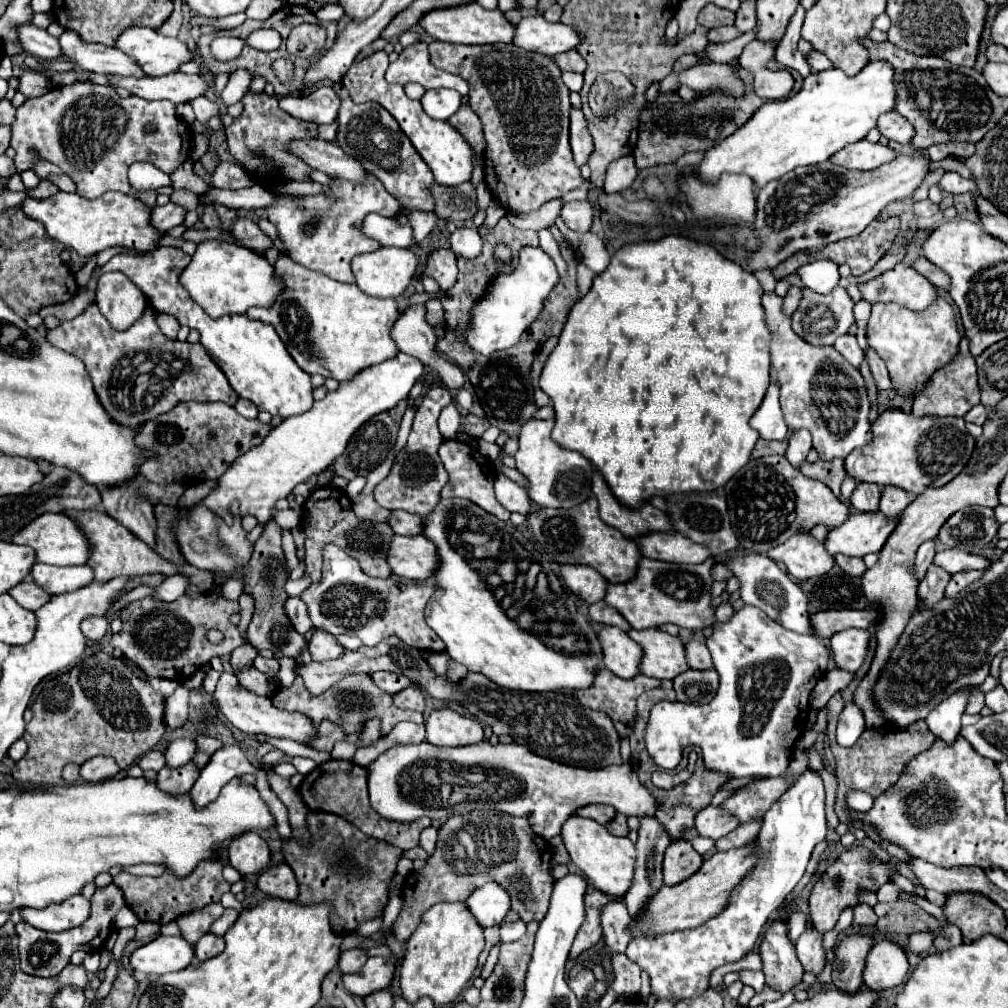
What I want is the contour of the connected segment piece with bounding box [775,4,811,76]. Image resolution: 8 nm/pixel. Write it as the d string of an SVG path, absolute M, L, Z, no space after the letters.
M799 4L795 14L791 16L789 24L787 24L787 30L783 34L783 38L779 40L779 46L777 46L777 62L783 64L783 66L789 66L789 68L795 68L797 72L801 72L803 76L807 76L811 72L805 56L797 50L797 42L801 38L801 24L803 24L803 18L805 18L805 8Z

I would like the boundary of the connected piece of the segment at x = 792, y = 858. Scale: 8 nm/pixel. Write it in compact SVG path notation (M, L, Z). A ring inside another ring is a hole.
M803 772L799 782L767 810L761 832L755 840L755 866L731 890L727 906L703 926L665 934L663 938L633 938L627 946L627 958L649 974L651 994L657 1000L691 1000L709 988L709 976L715 968L745 958L759 942L759 936L771 914L783 904L787 894L803 878L813 848L827 836L825 826L825 790L817 772Z

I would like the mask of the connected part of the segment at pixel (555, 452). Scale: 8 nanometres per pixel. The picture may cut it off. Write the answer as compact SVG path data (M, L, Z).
M531 418L527 426L523 426L519 436L519 450L515 454L517 470L523 472L531 484L529 498L547 508L573 508L579 502L585 502L591 496L591 462L573 450L559 446L551 438L555 422L553 420L537 420Z

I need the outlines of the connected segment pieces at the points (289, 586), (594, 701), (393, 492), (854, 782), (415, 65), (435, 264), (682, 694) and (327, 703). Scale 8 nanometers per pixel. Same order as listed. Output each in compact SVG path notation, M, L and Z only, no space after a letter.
M304 575L298 580L288 579L284 585L284 590L289 597L299 596L311 584L310 577Z
M597 668L595 672L595 680L589 688L583 690L575 690L575 696L579 698L579 702L583 702L583 706L589 706L591 710L603 710L611 716L615 728L619 730L621 736L629 736L633 730L633 722L635 722L635 700L649 688L659 686L659 680L655 678L647 678L647 676L635 676L631 680L623 680L617 678L613 672L609 672L607 668Z
M433 386L427 390L427 394L423 396L423 402L417 408L413 428L405 448L395 456L389 476L383 482L379 482L373 492L375 502L379 506L387 510L407 510L419 516L425 516L435 508L435 504L439 502L439 492L447 484L447 470L443 468L441 458L437 454L437 448L443 442L443 436L439 434L439 428L437 428L437 418L439 418L439 412L451 402L453 402L453 396L445 386Z
M836 693L827 703L827 719L829 726L829 738L831 738L831 750L835 754L835 760L837 760L837 778L839 778L839 792L837 792L837 802L835 802L835 812L839 816L841 822L851 822L853 826L857 828L863 828L867 832L869 838L873 838L875 842L879 842L891 856L899 858L901 862L907 862L909 856L905 854L903 848L895 846L895 844L889 844L889 842L881 842L879 836L875 834L873 828L869 826L863 826L861 822L855 822L851 820L845 812L847 812L847 804L845 804L845 790L847 788L855 788L855 790L863 790L871 796L879 796L883 790L887 790L889 786L893 786L899 778L899 774L903 772L905 764L907 764L907 758L927 750L933 742L935 742L935 736L931 734L931 730L927 730L927 724L923 720L917 720L911 724L911 728L895 728L895 726L885 726L877 732L865 732L865 736L859 738L859 742L853 746L853 748L841 748L836 742L836 726L838 722L839 714L842 711L844 702L840 693Z
M417 42L405 48L399 54L399 58L389 64L385 78L387 82L399 82L399 84L417 82L423 88L453 88L463 96L469 92L469 84L463 78L449 72L441 72L429 62L429 52L425 42Z
M437 248L427 254L427 262L423 268L421 278L415 280L415 290L421 290L421 280L429 276L433 278L441 290L449 290L457 280L457 260L455 254L447 248Z
M685 670L675 680L675 692L677 700L689 702L689 704L707 704L715 690L719 688L719 676L711 670Z
M351 674L347 678L343 678L343 682L339 682L337 686L329 688L325 694L321 696L311 696L305 686L303 686L303 678L297 676L295 682L289 686L289 688L277 688L271 696L271 702L277 706L277 708L283 708L283 710L289 710L289 712L301 712L301 714L307 714L311 720L315 722L321 722L323 718L329 718L333 722L339 722L347 734L355 734L361 730L363 722L367 722L369 718L375 718L379 716L383 720L383 728L381 728L381 734L389 734L393 730L395 724L399 724L401 720L409 720L409 722L415 722L415 724L423 724L423 716L419 712L413 712L413 710L399 710L393 706L391 702L391 696L385 694L383 690L379 690L371 678L367 674Z

